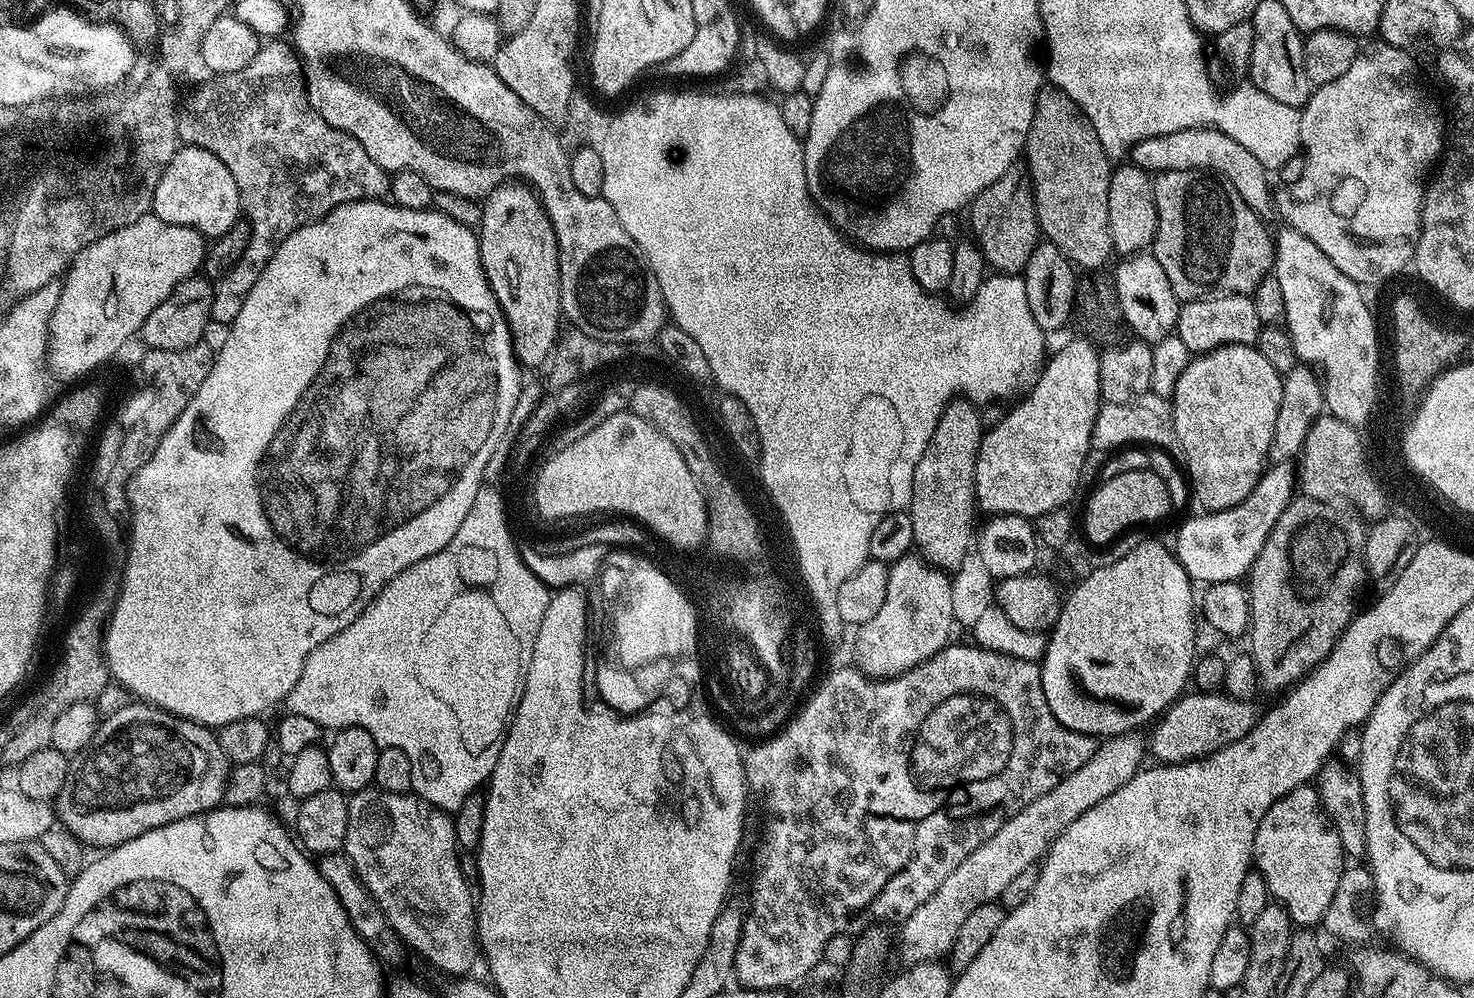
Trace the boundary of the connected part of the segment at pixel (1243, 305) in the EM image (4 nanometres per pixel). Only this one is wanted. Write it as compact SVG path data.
M1213 294L1200 300L1181 303L1174 335L1182 338L1189 354L1203 354L1227 344L1255 345L1261 327L1258 310L1254 310L1251 295Z

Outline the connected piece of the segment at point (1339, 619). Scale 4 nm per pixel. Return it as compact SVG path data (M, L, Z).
M1305 495L1293 498L1286 510L1282 510L1278 522L1274 522L1246 577L1252 636L1250 655L1256 667L1259 687L1263 691L1265 688L1268 692L1283 693L1303 680L1316 665L1325 660L1341 632L1352 623L1353 616L1358 612L1356 599L1364 583L1370 580L1364 566L1365 535L1366 524L1359 512L1326 500L1312 500Z

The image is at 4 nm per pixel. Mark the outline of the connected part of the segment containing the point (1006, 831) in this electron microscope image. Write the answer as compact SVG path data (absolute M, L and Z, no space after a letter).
M1133 730L1123 732L1120 736L1101 739L1097 743L1094 754L1090 754L1090 758L1085 764L1078 766L1078 770L1069 772L1068 775L1062 777L1058 786L1054 786L1054 790L1034 798L1034 802L1030 802L1020 811L1013 812L992 837L984 840L982 846L978 846L978 850L974 850L974 854L970 854L961 862L952 871L950 878L946 878L946 882L942 882L942 886L938 886L938 890L934 890L934 894L930 894L930 898L926 898L926 902L922 902L922 906L918 906L918 910L914 910L914 914L907 916L899 925L900 956L905 960L903 963L908 966L927 964L947 957L954 946L954 938L958 938L958 930L962 930L962 922L966 922L966 918L970 918L970 914L978 905L999 901L1002 890L1009 884L1009 881L1025 868L1039 865L1048 849L1052 847L1053 840L1062 835L1079 816L1086 814L1086 810L1090 810L1090 806L1098 806L1098 802L1102 802L1102 798L1110 798L1110 794L1114 794L1114 790L1122 790L1122 786L1126 786L1126 782L1130 782L1130 778L1134 778L1145 763L1143 760L1144 752L1146 756L1146 740L1145 737L1143 740L1139 736L1140 734L1139 731Z

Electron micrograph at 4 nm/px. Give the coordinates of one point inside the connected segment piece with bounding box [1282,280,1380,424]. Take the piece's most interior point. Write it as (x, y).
(1344, 354)

